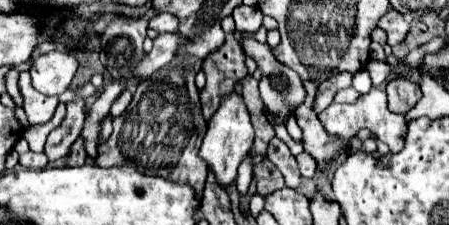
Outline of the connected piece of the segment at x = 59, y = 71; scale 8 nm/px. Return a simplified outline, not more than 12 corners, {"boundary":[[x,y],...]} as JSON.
{"boundary":[[71,52],[31,58],[33,88],[63,94],[79,68]]}

